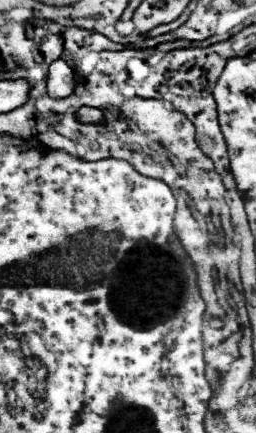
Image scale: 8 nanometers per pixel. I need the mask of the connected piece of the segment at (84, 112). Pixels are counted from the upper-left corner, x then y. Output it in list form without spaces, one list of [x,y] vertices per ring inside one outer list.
[[[83,107],[79,111],[79,119],[83,123],[101,123],[103,121],[103,113],[101,109],[93,109],[93,107]]]

